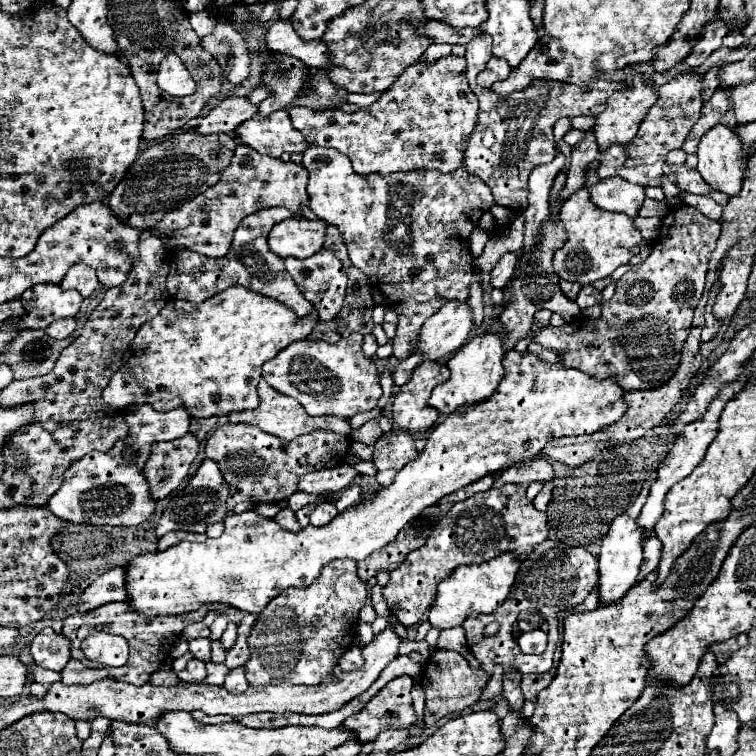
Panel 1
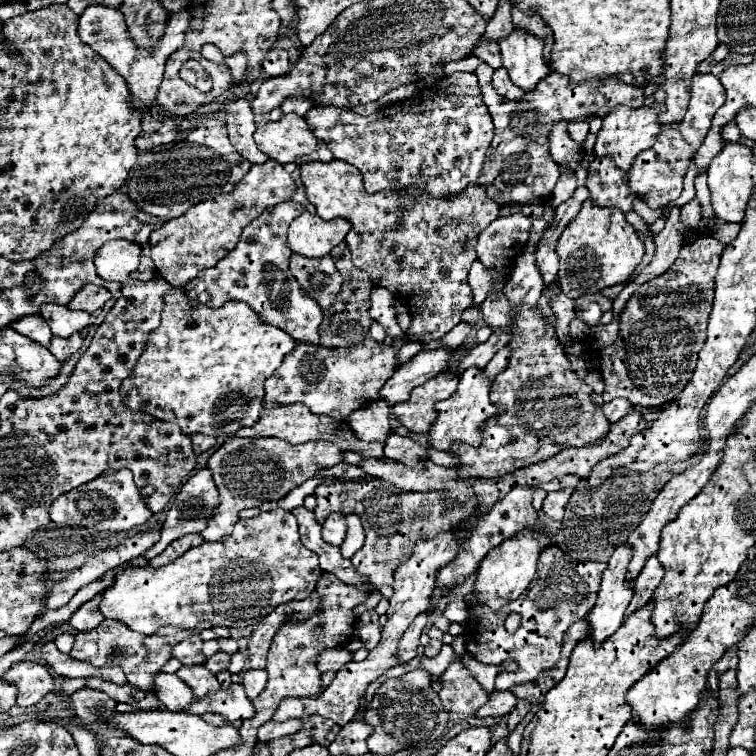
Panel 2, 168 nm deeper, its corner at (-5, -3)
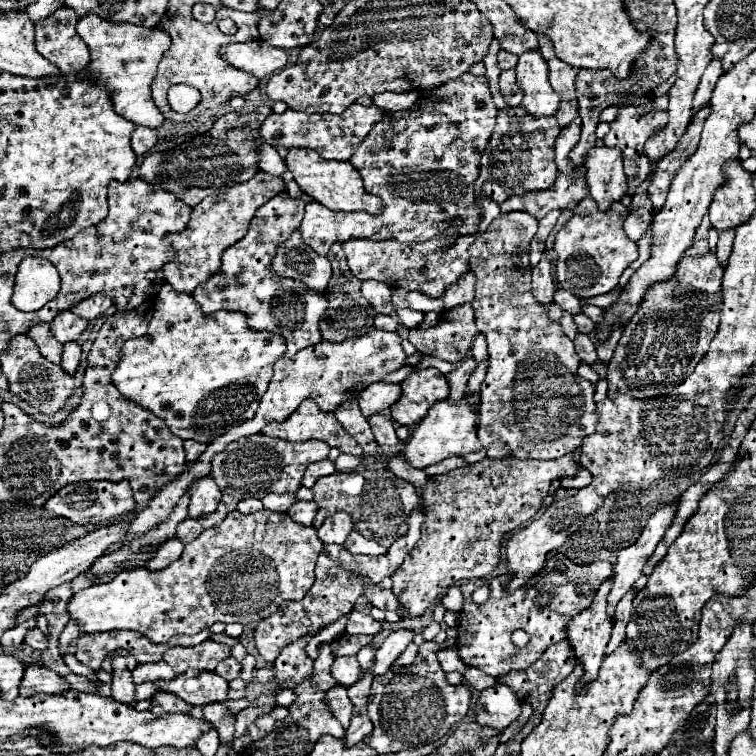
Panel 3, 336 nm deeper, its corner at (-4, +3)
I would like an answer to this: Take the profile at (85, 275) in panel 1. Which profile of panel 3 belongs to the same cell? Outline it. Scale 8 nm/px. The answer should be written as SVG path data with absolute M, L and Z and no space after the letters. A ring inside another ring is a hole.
M95 294L95 296L91 296L91 298L83 300L81 304L77 304L71 312L73 312L73 314L77 314L79 318L93 320L93 318L97 318L97 316L105 314L111 306L113 306L113 300L111 300L111 298L107 298L105 294Z

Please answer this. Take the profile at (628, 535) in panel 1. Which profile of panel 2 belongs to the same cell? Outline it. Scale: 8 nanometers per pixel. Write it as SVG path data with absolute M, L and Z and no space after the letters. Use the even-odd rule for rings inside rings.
M620 544L610 562L608 568L602 574L602 584L598 590L596 606L586 616L592 628L592 638L596 644L612 636L624 620L624 612L632 600L634 594L634 580L626 576L626 568L630 562L630 544Z

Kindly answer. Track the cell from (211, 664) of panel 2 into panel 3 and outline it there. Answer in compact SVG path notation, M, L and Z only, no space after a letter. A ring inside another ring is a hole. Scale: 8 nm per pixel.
M227 658L227 660L223 660L219 666L217 666L217 670L215 670L219 676L223 676L225 680L233 680L233 678L237 678L239 676L239 672L241 672L241 664L235 660L235 658Z

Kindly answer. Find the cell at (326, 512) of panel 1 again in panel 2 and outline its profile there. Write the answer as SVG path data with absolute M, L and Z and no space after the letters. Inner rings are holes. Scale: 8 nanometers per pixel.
M330 514L326 518L326 522L322 524L322 538L332 544L332 546L340 546L342 540L346 536L346 522L344 522L344 516L342 514Z

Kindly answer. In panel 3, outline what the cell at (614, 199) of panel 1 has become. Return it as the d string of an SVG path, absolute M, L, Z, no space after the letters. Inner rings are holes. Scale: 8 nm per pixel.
M591 148L585 156L585 176L591 188L591 198L599 204L601 210L609 210L613 202L619 202L627 194L627 178L623 172L623 154L617 148Z

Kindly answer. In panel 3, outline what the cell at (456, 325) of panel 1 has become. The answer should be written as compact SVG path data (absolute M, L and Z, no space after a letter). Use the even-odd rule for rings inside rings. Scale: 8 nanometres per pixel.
M373 382L373 386L367 386L359 394L359 408L363 416L369 420L373 414L379 414L393 406L401 394L401 384L385 384L385 382Z

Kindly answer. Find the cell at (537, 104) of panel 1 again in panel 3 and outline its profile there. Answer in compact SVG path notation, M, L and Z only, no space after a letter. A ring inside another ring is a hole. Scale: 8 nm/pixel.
M517 106L515 110L499 110L495 132L481 158L481 172L475 182L475 194L479 198L491 198L501 204L513 194L527 194L533 190L547 190L553 186L557 176L555 166L555 138L559 134L559 124L549 118L529 118L525 110Z

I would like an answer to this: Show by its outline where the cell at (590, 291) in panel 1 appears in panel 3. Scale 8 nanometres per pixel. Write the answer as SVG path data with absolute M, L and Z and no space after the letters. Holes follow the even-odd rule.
M557 290L555 296L553 296L553 302L559 304L559 306L561 306L565 312L569 312L569 314L577 314L577 312L581 312L581 300L575 298L573 294L565 292L565 290Z

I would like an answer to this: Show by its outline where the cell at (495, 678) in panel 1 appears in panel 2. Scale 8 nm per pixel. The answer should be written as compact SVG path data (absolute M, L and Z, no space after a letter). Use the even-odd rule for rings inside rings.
M494 690L488 698L488 702L476 712L478 718L484 718L484 716L504 716L508 714L512 708L516 706L516 696L510 692L510 690Z

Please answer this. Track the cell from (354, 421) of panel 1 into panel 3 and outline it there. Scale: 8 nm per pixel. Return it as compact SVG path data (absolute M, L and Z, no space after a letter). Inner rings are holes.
M321 460L321 462L315 462L315 464L309 464L305 474L303 474L303 480L301 480L301 486L307 486L307 488L313 488L313 484L317 482L317 478L321 476L327 476L327 474L333 474L335 472L335 466L331 460Z

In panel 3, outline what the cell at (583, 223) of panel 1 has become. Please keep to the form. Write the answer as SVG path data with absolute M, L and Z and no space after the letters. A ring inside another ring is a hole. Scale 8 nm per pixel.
M587 196L575 210L573 218L555 236L555 278L563 290L569 290L577 298L591 298L611 292L623 270L637 260L637 246L627 238L623 230L623 220L629 210L615 202L609 210L599 210L591 196Z

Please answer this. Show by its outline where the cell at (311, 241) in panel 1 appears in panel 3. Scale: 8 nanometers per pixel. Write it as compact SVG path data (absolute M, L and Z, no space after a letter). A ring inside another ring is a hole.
M465 72L457 80L433 90L427 102L417 102L401 116L403 118L397 118L397 114L393 114L387 122L385 114L349 160L359 170L365 190L381 198L383 212L379 216L369 216L364 211L331 212L319 202L305 206L299 230L317 254L327 256L335 242L347 242L351 238L393 238L403 244L413 244L441 236L441 248L445 250L459 236L479 232L481 210L473 184L479 176L481 154L497 120L487 78ZM453 218L465 222L455 232L451 232Z

